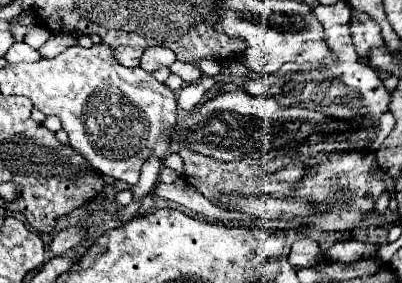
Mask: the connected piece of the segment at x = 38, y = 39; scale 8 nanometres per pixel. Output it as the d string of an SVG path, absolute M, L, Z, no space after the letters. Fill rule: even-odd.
M46 27L44 29L32 29L32 33L26 33L24 43L30 45L32 49L40 49L48 37L50 37L50 31Z

